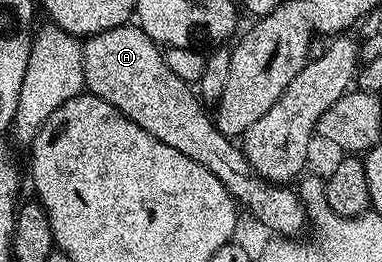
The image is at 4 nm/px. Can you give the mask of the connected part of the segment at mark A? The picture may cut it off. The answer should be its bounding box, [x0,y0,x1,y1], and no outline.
[82,24,307,236]

